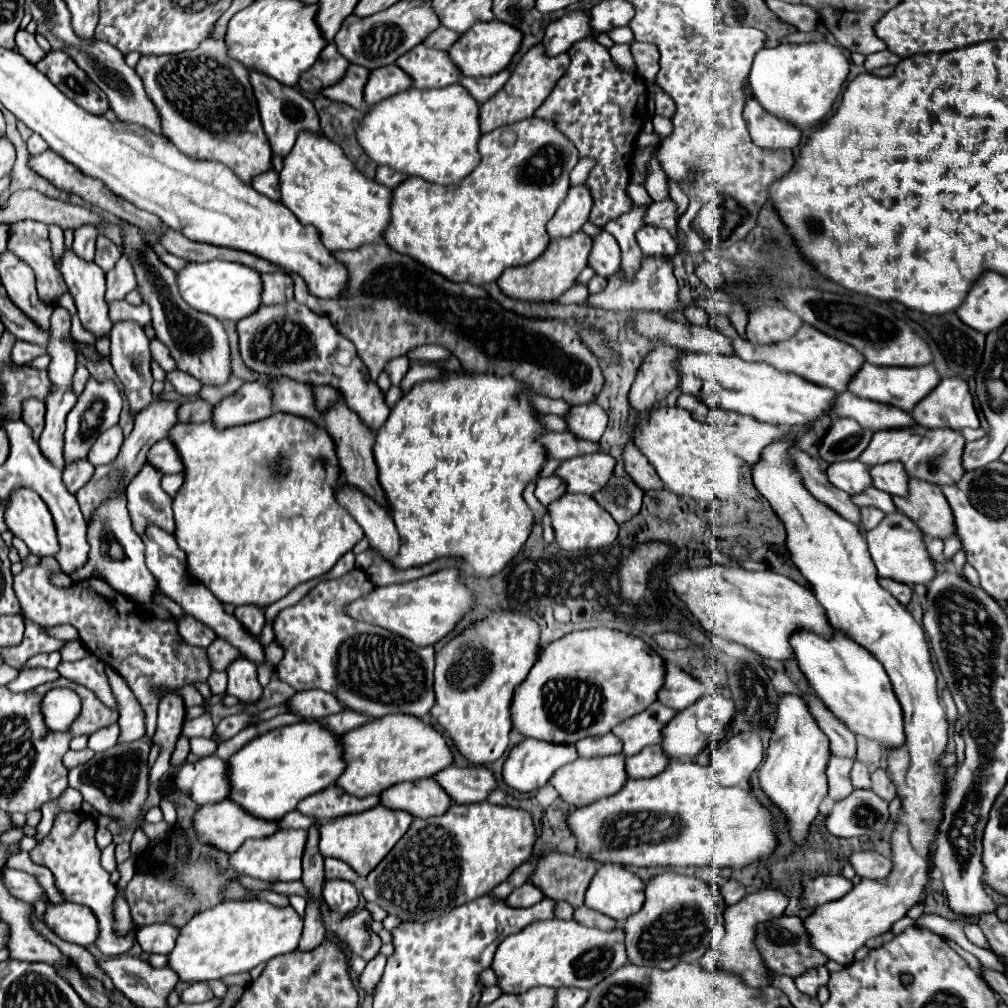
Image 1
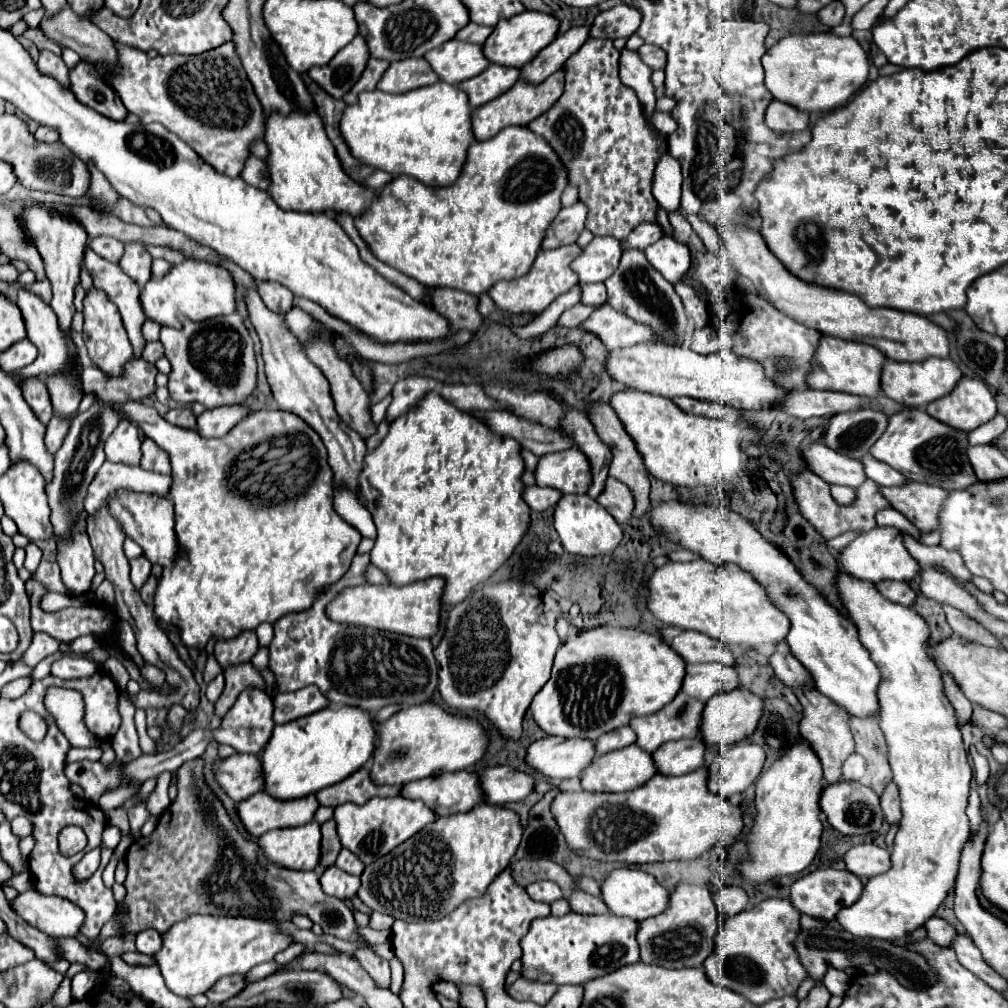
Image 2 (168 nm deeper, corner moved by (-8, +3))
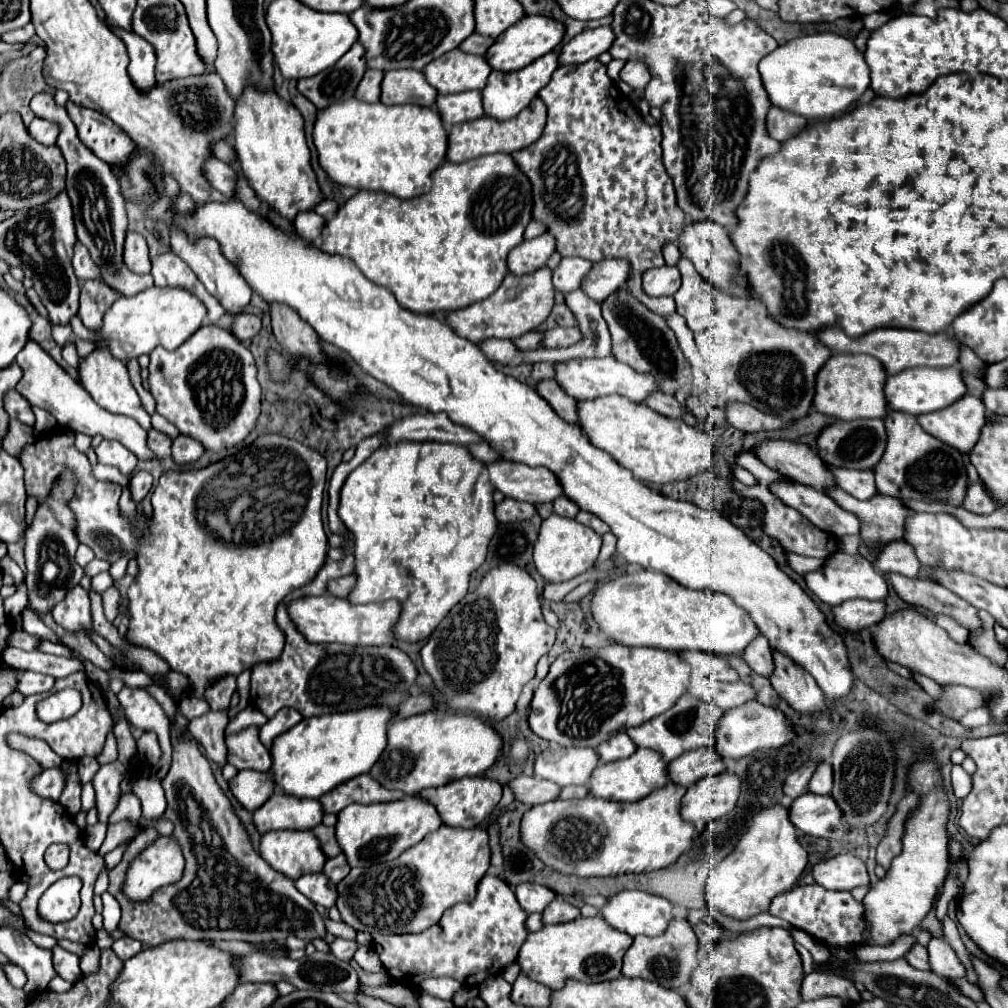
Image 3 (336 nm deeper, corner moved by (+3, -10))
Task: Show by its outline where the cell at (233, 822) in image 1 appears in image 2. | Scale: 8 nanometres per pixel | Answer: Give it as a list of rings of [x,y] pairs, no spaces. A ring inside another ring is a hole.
[[[258,792],[236,804],[236,812],[252,838],[260,838],[268,830],[302,826],[314,818],[316,808],[320,806],[316,796],[308,796],[304,800],[288,800],[280,802],[270,798],[264,792]]]

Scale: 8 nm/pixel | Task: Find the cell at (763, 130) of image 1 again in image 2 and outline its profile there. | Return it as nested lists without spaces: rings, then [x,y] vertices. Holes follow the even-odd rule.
[[[772,100],[770,106],[766,108],[764,122],[768,124],[768,128],[772,128],[774,132],[780,132],[780,134],[800,132],[800,130],[808,128],[808,114],[788,106],[784,102]]]

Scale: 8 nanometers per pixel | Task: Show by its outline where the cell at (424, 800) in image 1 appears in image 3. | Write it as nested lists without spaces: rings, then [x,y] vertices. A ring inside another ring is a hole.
[[[469,777],[469,779],[457,779],[445,787],[425,789],[421,797],[429,799],[439,809],[439,815],[445,825],[477,827],[481,821],[485,821],[493,813],[493,809],[501,801],[501,785],[489,777]]]

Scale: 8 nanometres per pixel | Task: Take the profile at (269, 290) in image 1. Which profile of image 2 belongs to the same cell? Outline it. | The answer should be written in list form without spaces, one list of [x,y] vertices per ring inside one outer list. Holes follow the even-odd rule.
[[[258,282],[258,294],[262,302],[266,304],[266,308],[276,314],[286,314],[294,300],[288,288],[284,288],[282,284],[272,284],[272,282]]]

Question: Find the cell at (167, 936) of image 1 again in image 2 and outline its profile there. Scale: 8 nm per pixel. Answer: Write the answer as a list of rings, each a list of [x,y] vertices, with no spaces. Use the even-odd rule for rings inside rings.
[[[144,930],[136,936],[136,948],[142,954],[156,954],[162,944],[162,934],[156,930]]]

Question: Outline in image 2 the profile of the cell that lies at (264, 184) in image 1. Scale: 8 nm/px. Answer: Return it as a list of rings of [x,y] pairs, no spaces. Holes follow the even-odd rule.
[[[250,156],[244,164],[244,170],[242,170],[242,180],[250,186],[256,186],[256,188],[264,188],[268,190],[268,164],[256,156]]]

